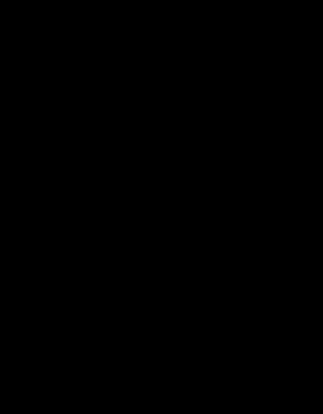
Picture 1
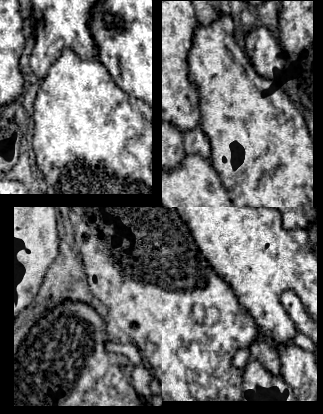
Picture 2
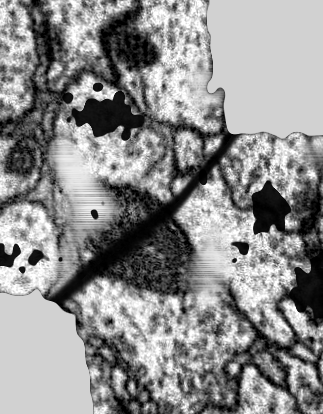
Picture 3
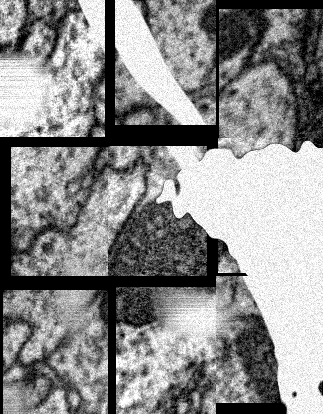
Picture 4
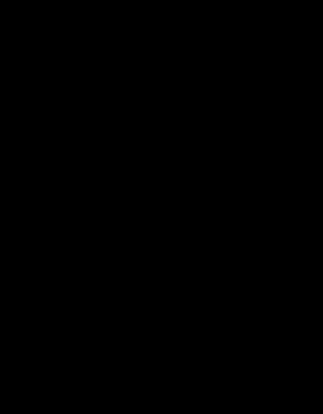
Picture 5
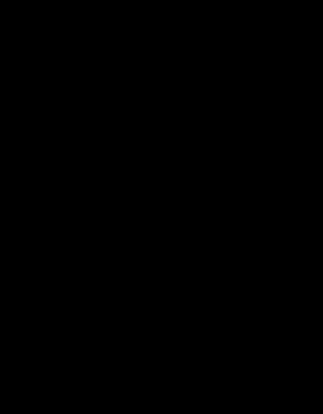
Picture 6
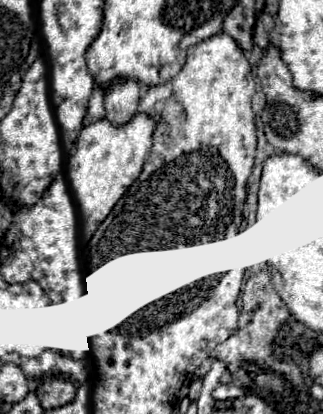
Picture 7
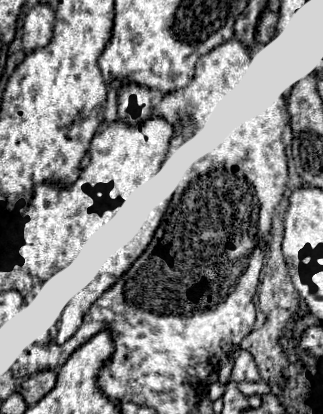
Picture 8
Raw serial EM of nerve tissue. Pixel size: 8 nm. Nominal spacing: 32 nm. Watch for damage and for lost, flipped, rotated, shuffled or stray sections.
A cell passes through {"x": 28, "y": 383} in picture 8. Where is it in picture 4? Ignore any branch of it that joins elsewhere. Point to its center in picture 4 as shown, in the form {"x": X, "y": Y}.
{"x": 36, "y": 392}

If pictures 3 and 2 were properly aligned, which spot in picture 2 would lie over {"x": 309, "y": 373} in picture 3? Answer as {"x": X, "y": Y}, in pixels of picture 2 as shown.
{"x": 306, "y": 362}

